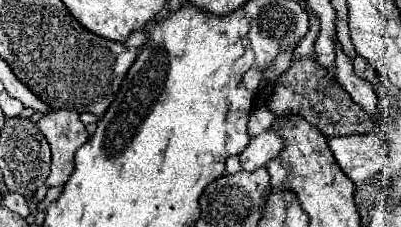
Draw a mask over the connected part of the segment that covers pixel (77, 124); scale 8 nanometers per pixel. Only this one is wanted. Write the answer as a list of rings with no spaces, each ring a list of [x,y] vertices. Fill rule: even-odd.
[[[53,110],[39,120],[41,132],[47,136],[51,146],[51,174],[45,186],[61,186],[73,174],[73,156],[79,146],[83,146],[89,138],[83,122],[77,112],[59,112]]]

